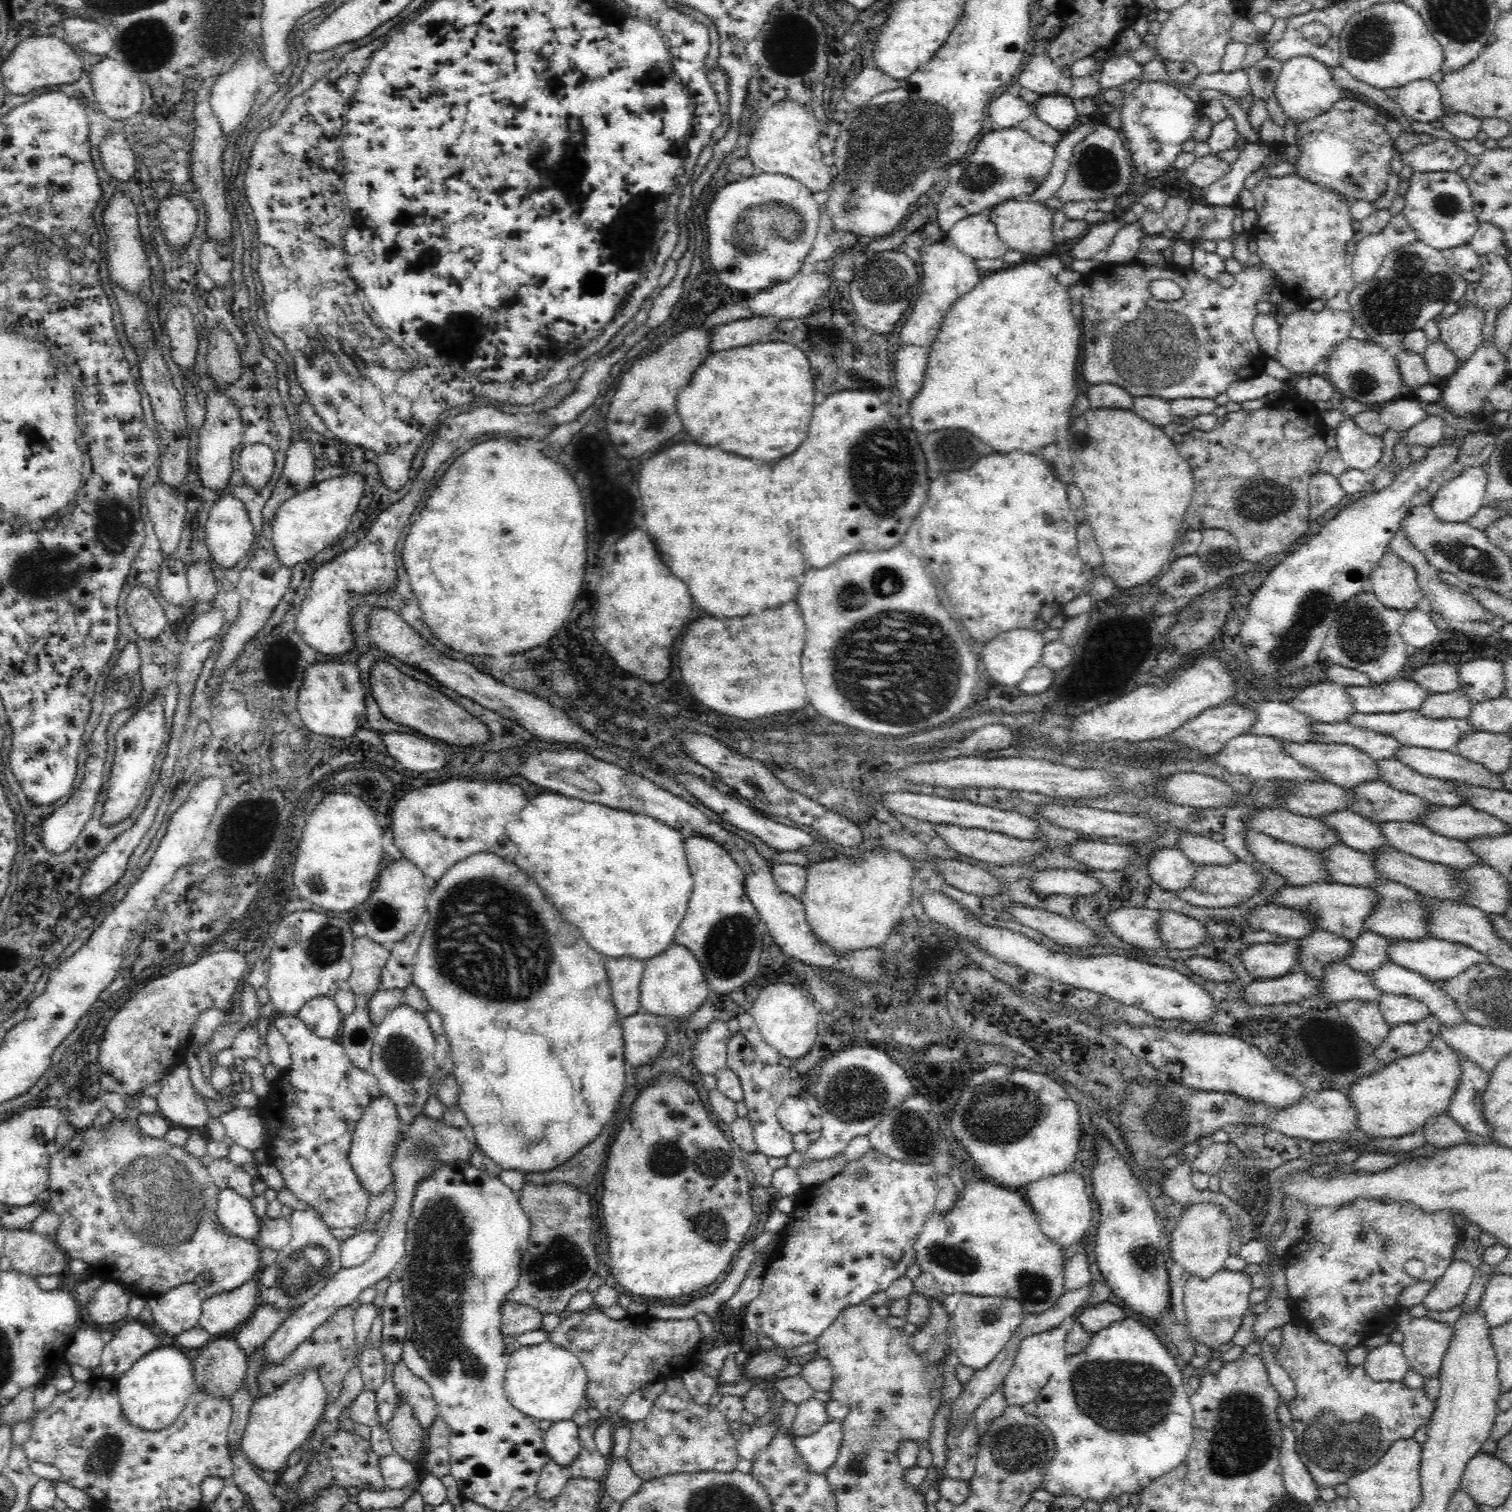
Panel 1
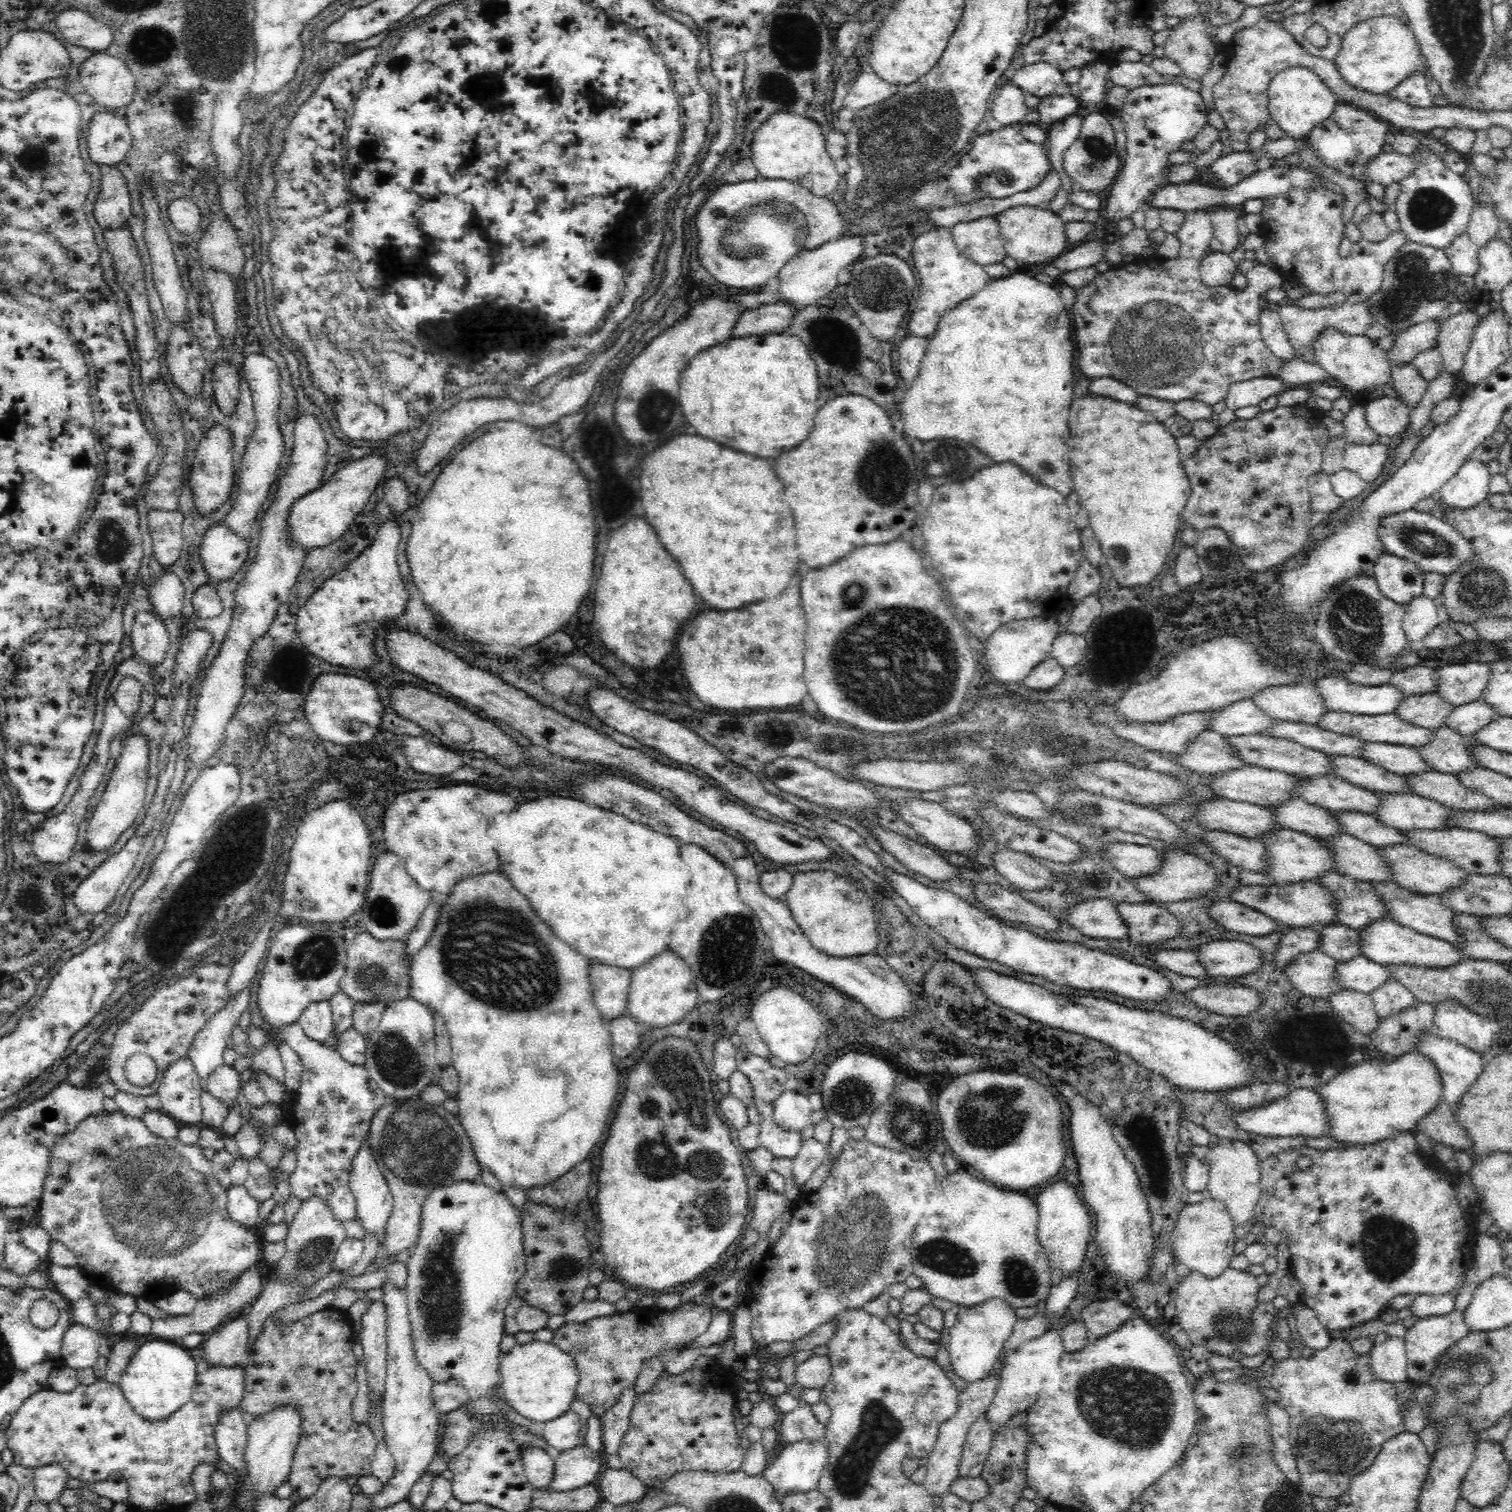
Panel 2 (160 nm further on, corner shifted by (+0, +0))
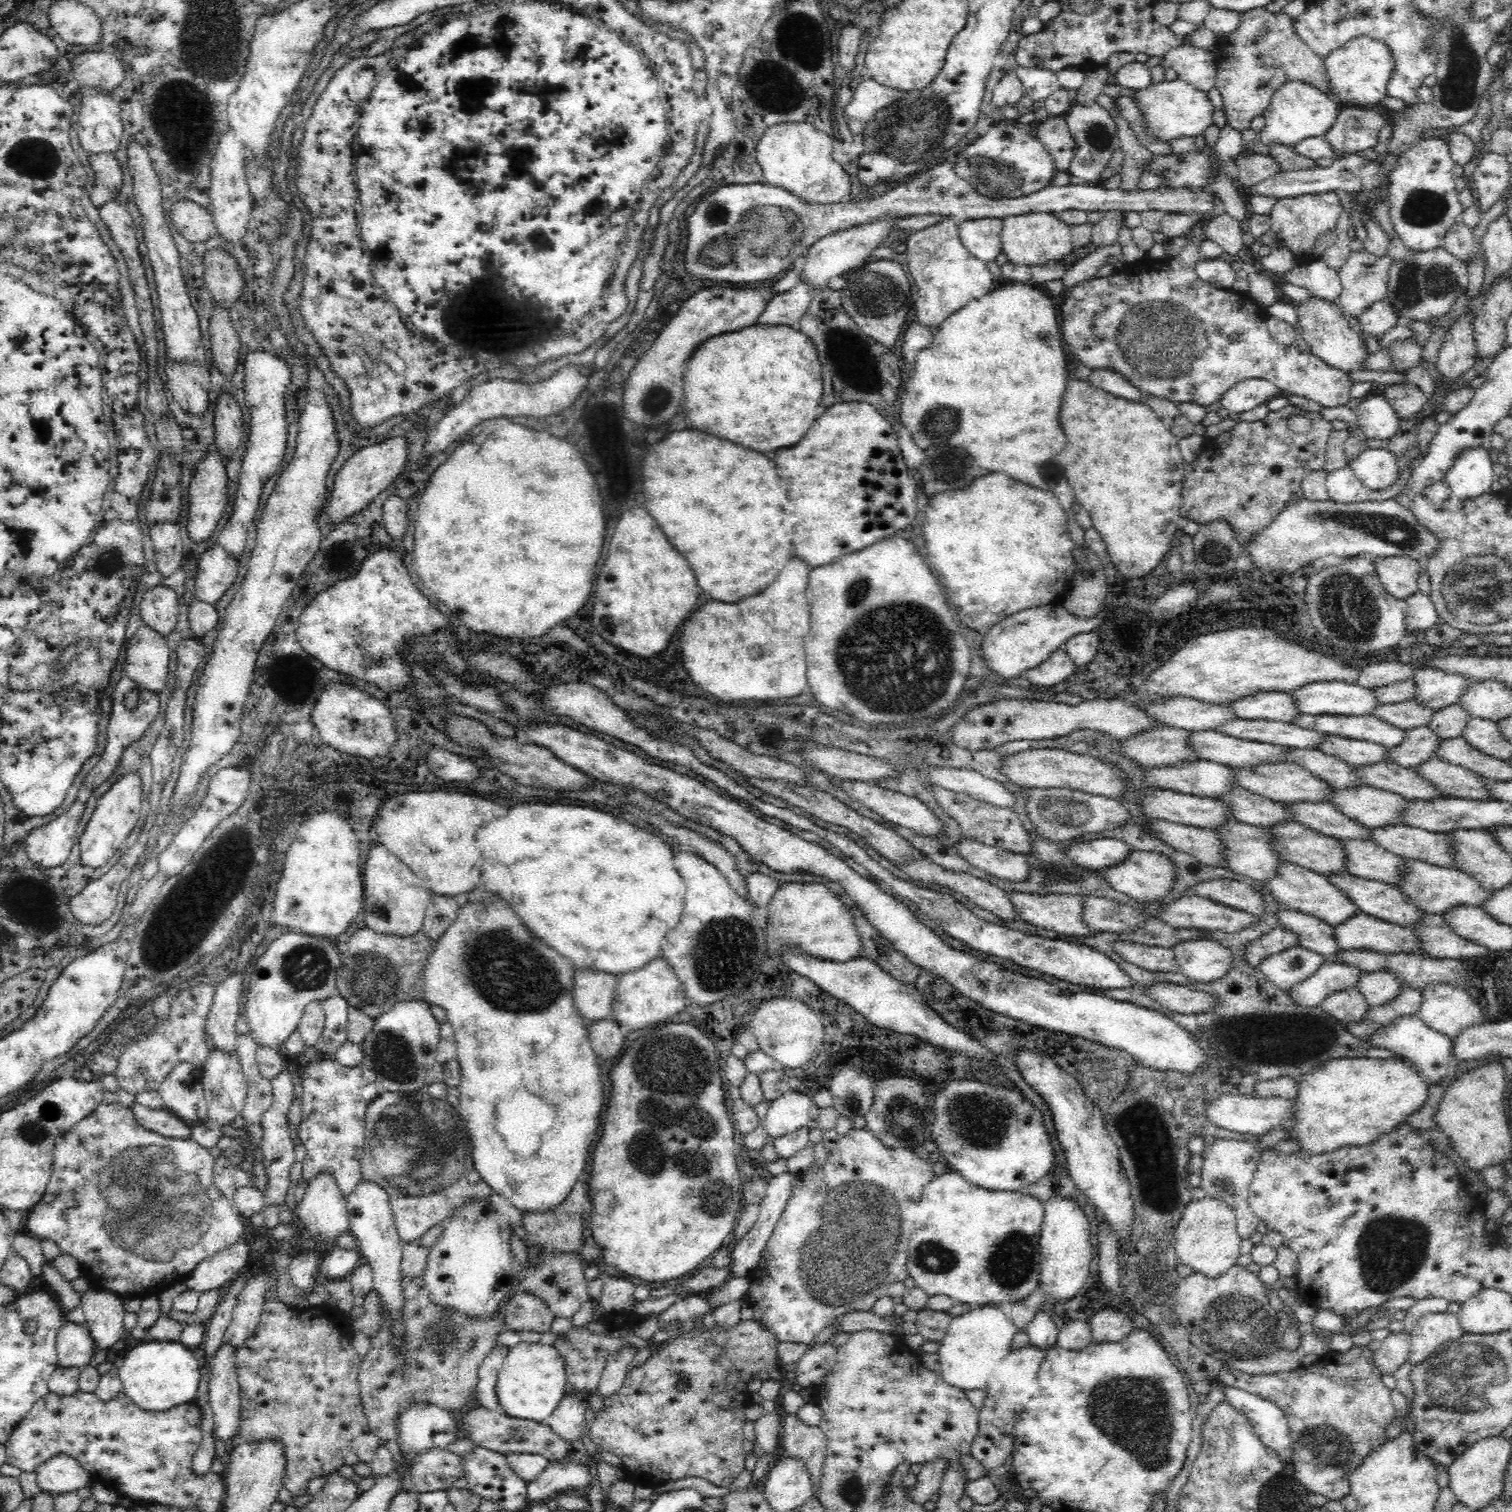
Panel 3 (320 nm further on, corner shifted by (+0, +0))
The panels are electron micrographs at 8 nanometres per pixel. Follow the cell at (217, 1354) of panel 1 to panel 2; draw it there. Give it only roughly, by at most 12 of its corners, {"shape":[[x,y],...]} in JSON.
{"shape":[[248,1311],[210,1333],[203,1361],[236,1366],[247,1354]]}

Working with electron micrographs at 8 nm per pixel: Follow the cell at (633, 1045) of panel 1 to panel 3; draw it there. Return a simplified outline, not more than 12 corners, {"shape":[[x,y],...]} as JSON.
{"shape":[[612,1018],[590,1023],[588,1041],[600,1058],[620,1054],[621,1028]]}

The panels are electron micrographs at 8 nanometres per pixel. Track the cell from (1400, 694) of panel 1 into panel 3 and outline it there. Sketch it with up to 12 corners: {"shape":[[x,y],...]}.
{"shape":[[1311,682],[1291,694],[1302,715],[1364,716],[1371,689]]}

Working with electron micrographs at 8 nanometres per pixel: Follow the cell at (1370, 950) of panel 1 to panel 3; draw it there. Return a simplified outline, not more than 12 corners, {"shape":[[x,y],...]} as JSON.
{"shape":[[1276,907],[1278,926],[1297,947],[1329,959],[1339,952],[1334,929],[1300,911]]}

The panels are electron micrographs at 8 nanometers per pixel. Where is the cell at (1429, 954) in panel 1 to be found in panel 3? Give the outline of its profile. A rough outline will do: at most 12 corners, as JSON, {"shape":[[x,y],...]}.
{"shape":[[1362,911],[1332,928],[1340,950],[1423,953],[1412,929]]}

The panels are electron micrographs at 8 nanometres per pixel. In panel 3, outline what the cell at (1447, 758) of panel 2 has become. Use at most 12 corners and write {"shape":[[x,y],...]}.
{"shape":[[1424,726],[1404,730],[1384,760],[1406,768],[1434,757],[1441,738]]}

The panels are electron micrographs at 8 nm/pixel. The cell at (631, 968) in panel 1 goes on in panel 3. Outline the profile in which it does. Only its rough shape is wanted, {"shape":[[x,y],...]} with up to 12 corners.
{"shape":[[576,969],[572,1000],[589,1022],[610,1017],[617,975]]}

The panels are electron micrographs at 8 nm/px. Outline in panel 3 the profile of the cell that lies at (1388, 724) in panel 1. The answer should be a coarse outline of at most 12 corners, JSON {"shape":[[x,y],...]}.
{"shape":[[1301,715],[1292,725],[1398,746],[1404,730],[1374,715]]}

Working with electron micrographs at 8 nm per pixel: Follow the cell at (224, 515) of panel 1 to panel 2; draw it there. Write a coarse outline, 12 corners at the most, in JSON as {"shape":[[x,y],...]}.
{"shape":[[224,522],[199,546],[208,584],[233,579],[250,553]]}

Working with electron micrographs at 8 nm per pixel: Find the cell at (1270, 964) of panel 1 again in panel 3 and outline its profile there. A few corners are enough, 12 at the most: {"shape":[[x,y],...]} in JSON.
{"shape":[[1214,940],[1170,948],[1193,983],[1227,974],[1234,954]]}

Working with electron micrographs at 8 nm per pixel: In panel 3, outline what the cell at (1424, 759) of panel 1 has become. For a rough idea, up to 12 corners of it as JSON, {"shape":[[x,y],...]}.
{"shape":[[1322,734],[1314,749],[1351,767],[1376,764],[1384,746]]}

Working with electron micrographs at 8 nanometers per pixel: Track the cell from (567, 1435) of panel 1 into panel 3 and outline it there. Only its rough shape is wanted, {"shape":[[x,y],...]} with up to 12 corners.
{"shape":[[565,1392],[544,1423],[570,1443],[584,1435],[583,1400]]}

